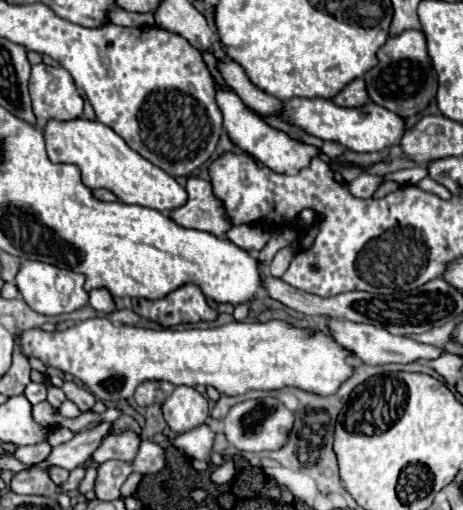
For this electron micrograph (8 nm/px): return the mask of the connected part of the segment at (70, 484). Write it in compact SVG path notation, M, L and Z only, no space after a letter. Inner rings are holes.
M79 466L79 468L71 470L71 474L69 474L67 482L63 482L59 488L61 488L63 492L71 492L71 490L77 490L77 486L79 486L79 482L81 482L81 478L83 478L83 476L85 476L85 468L83 468L83 466Z

